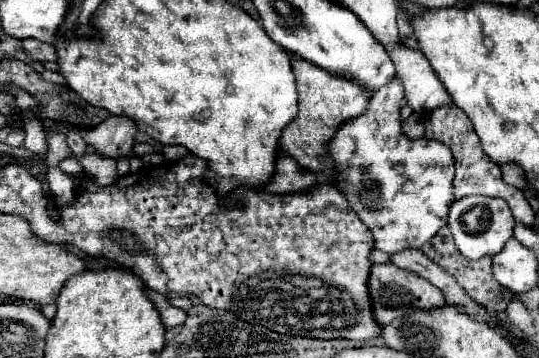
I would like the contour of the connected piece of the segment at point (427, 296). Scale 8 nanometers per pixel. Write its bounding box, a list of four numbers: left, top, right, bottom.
[368,263,444,325]

